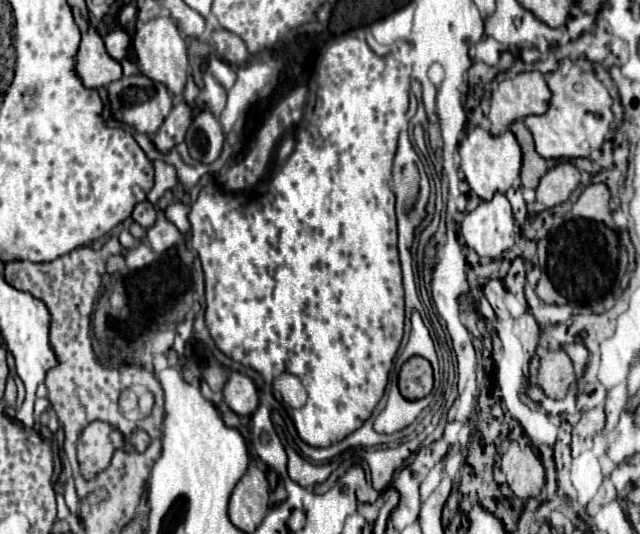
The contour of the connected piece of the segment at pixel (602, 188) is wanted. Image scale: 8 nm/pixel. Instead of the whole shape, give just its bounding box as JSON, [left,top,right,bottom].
[569,184,615,228]

